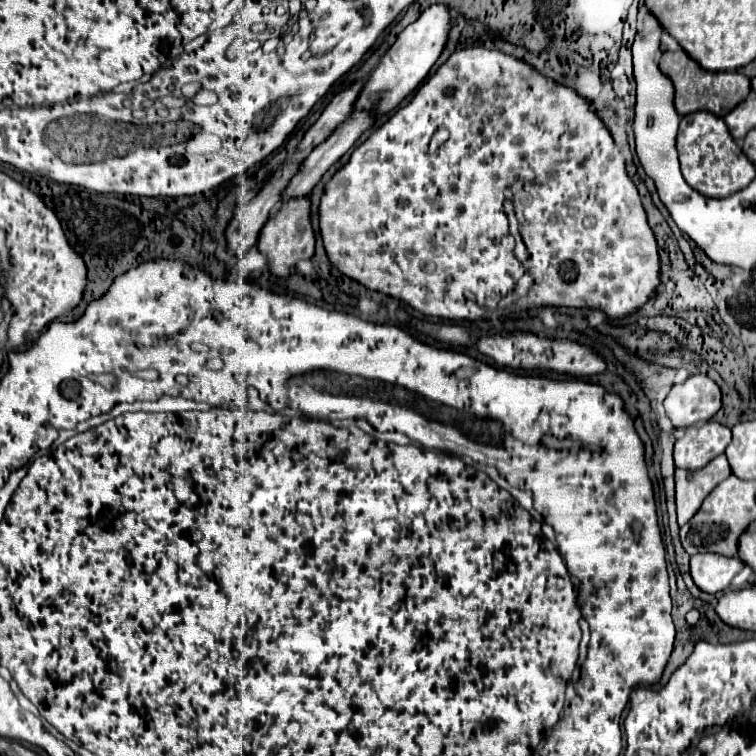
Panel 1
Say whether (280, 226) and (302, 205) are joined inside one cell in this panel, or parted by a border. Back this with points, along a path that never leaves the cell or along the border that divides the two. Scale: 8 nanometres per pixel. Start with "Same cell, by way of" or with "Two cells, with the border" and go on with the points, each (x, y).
Same cell, by way of (291, 219)

